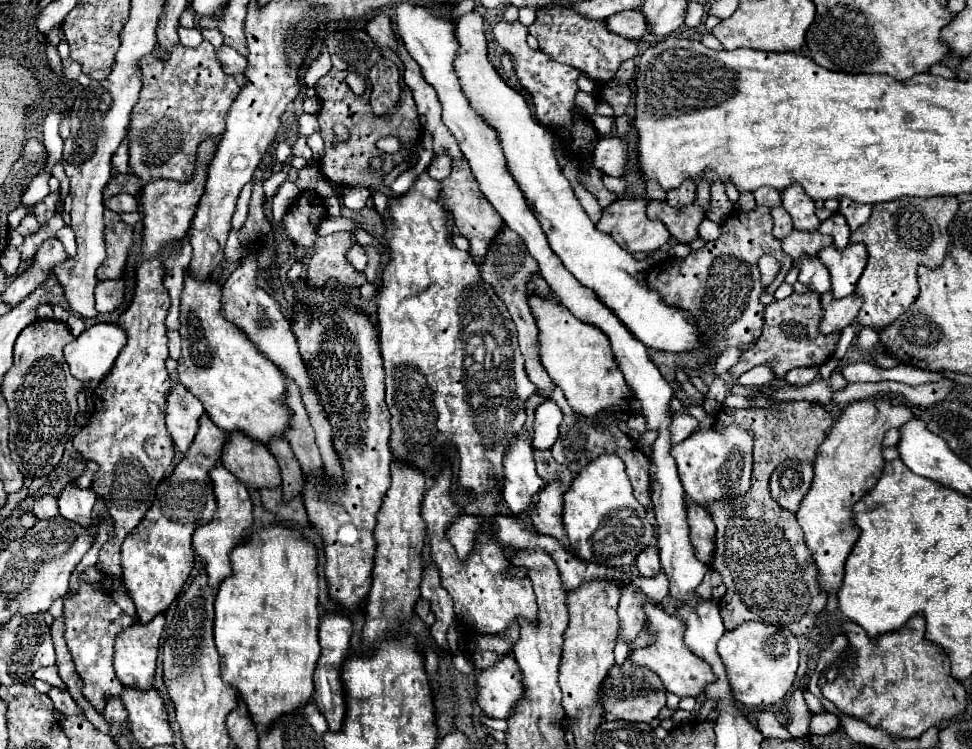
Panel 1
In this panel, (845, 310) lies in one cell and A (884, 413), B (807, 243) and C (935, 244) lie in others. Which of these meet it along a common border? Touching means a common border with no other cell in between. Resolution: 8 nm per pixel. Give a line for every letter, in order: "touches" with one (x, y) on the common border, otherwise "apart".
A: apart
B: apart
C: touches (860, 306)

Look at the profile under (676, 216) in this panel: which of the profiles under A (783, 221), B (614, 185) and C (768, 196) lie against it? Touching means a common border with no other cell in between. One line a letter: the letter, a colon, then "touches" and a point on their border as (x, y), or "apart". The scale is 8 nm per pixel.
A: apart
B: apart
C: apart

